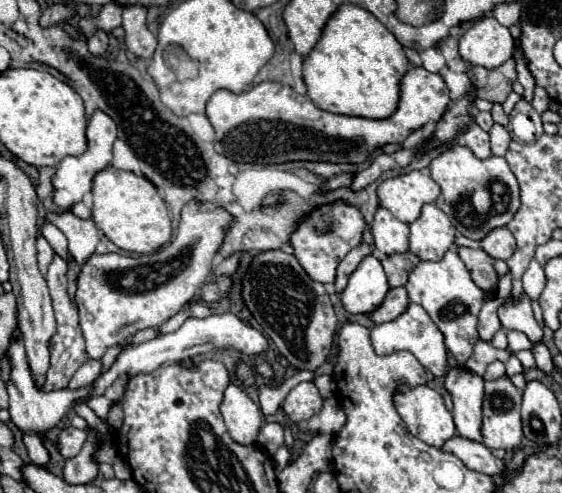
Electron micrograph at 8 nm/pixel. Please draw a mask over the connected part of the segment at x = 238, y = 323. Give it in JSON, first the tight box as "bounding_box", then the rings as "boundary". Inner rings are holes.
{"bounding_box":[91,314,267,396],"boundary":[[[221,314],[221,316],[207,316],[203,320],[199,318],[187,318],[183,322],[183,326],[171,334],[163,334],[155,340],[149,340],[149,342],[143,342],[139,346],[133,346],[125,352],[121,352],[115,360],[115,364],[105,372],[101,374],[97,380],[95,380],[95,390],[91,392],[91,396],[99,396],[105,392],[105,388],[109,388],[117,376],[121,374],[129,374],[129,376],[137,376],[137,374],[145,374],[145,372],[153,372],[157,370],[159,366],[163,364],[173,364],[173,362],[179,362],[179,360],[187,360],[187,358],[193,358],[197,354],[205,354],[205,352],[211,352],[215,348],[229,348],[229,350],[239,350],[243,354],[259,354],[263,350],[267,350],[267,338],[255,330],[253,326],[247,326],[241,318],[237,318],[235,314]]]}

